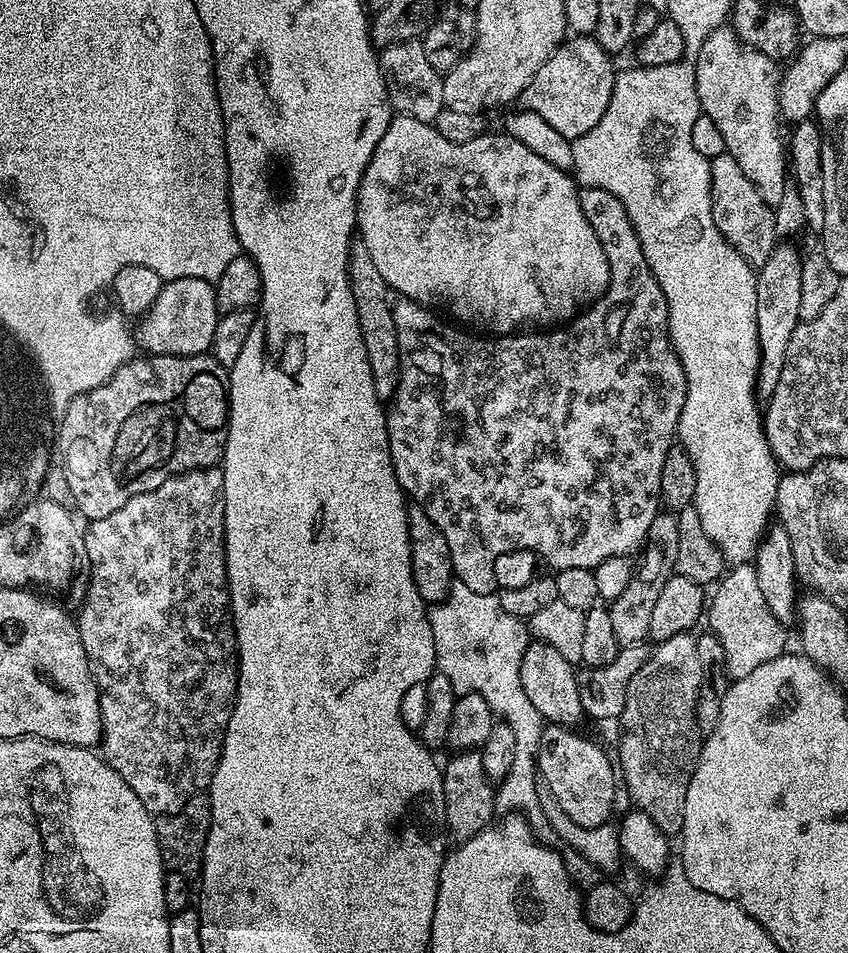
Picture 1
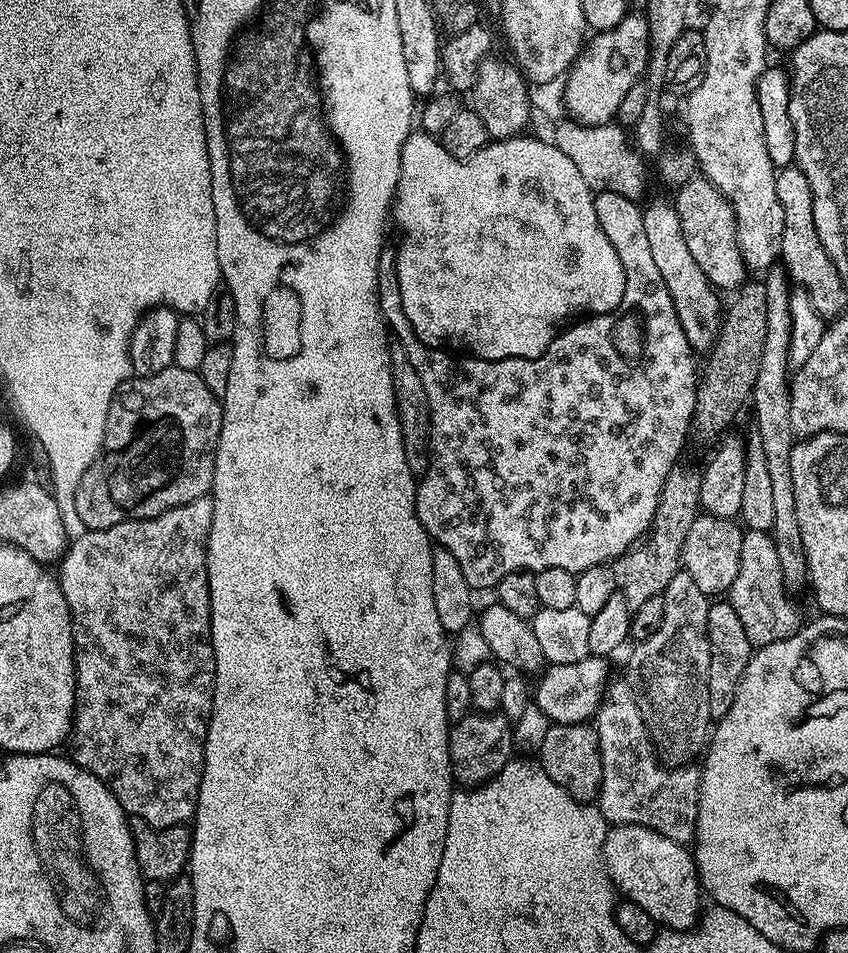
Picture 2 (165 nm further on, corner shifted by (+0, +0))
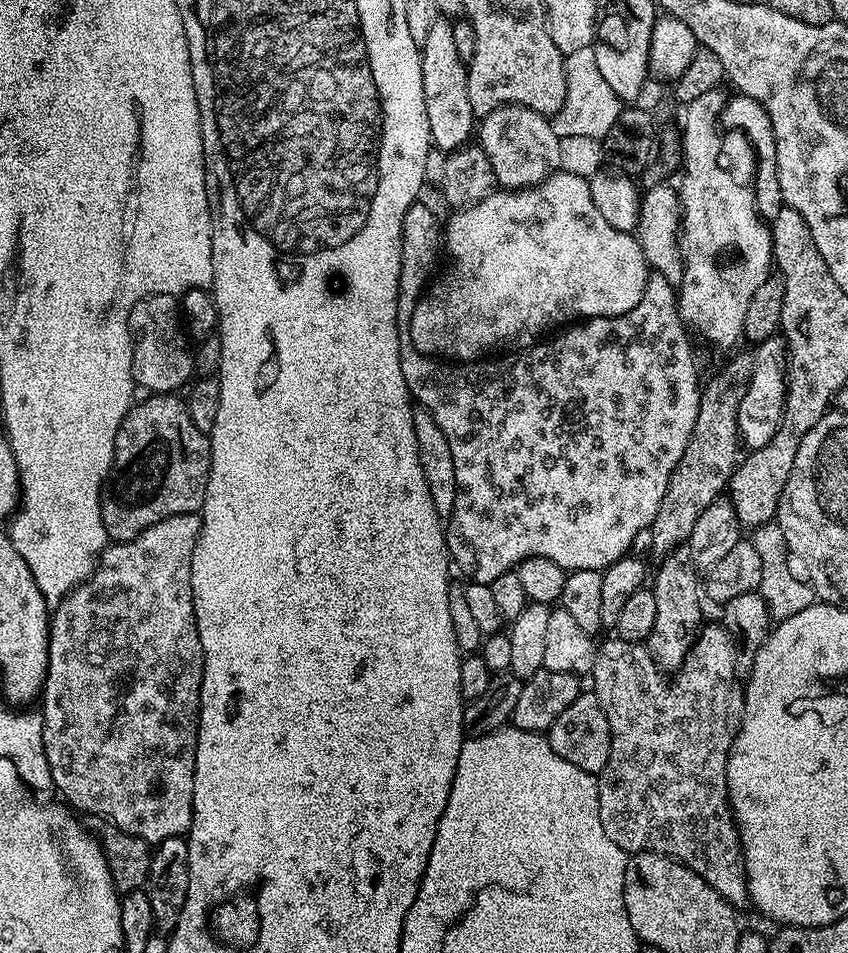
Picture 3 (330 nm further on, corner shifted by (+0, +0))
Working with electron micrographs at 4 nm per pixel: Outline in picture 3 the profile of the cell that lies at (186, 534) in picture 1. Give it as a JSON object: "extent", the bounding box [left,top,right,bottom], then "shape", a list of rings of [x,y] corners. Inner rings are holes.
{"extent":[42,514,204,846],"shape":[[[178,514],[150,526],[132,540],[109,543],[101,551],[91,576],[55,605],[48,629],[48,669],[42,693],[42,742],[46,750],[46,762],[50,762],[52,787],[69,800],[67,803],[77,813],[89,812],[92,816],[101,816],[101,821],[113,824],[126,834],[142,838],[152,846],[171,836],[184,836],[192,826],[196,743],[200,729],[200,687],[204,681],[204,651],[198,634],[192,597],[192,559],[196,539],[200,537],[201,523],[199,515]]]}

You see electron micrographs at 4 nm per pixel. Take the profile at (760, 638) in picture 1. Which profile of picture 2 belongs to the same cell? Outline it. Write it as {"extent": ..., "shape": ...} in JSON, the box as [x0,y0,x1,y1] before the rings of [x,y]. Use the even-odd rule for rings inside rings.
{"extent":[726,531,800,649],"shape":[[[745,531],[738,578],[734,578],[726,596],[734,606],[738,618],[742,618],[742,626],[746,629],[746,636],[750,638],[753,649],[782,642],[800,631],[800,612],[792,605],[788,591],[790,588],[785,581],[782,562],[778,558],[778,550],[771,535],[768,532]]]}

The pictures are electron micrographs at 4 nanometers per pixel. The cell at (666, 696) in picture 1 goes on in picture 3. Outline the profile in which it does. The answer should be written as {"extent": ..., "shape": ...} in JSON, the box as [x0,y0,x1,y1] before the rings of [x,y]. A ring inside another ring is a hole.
{"extent":[646,551,702,674],"shape":[[[687,551],[672,552],[669,556],[663,557],[659,564],[656,581],[651,581],[650,584],[658,615],[654,618],[654,630],[648,636],[646,647],[652,653],[652,660],[656,663],[656,667],[672,674],[684,664],[702,627],[702,619],[700,620],[702,584],[698,576],[696,580],[698,569],[689,560]]]}

